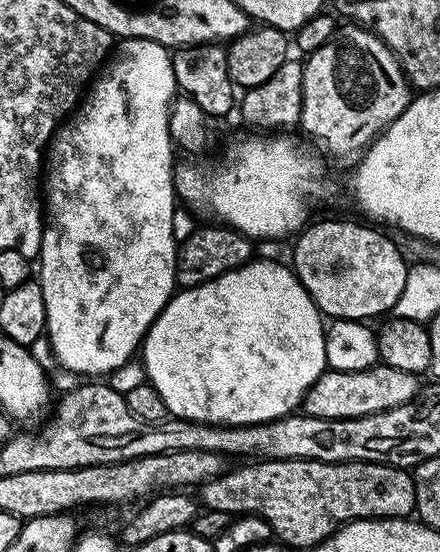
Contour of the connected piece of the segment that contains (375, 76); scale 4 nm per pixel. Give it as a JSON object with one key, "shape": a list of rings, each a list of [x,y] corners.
{"shape":[[[348,22],[337,27],[332,39],[309,53],[303,65],[299,127],[329,161],[339,156],[344,160],[359,157],[406,110],[410,85],[396,55],[359,24]]]}

